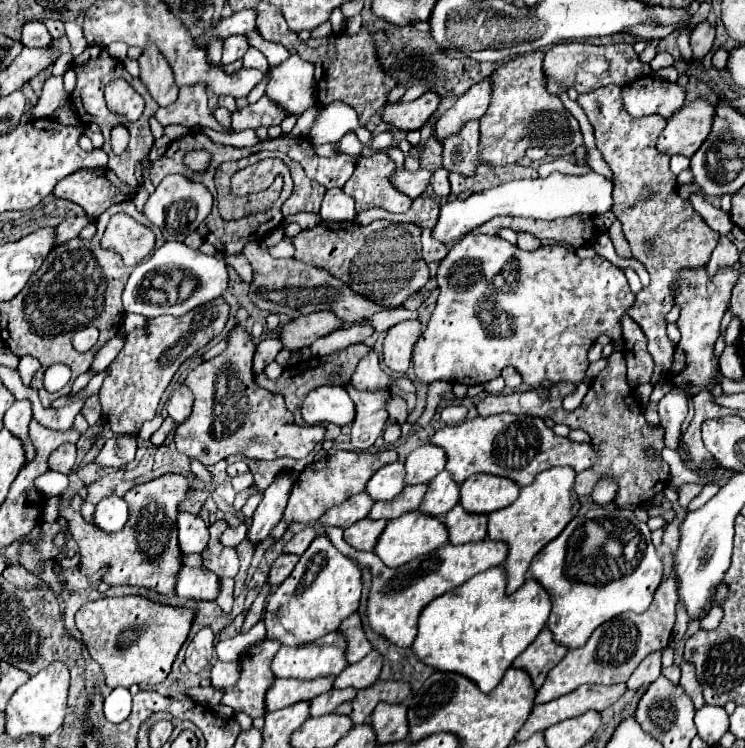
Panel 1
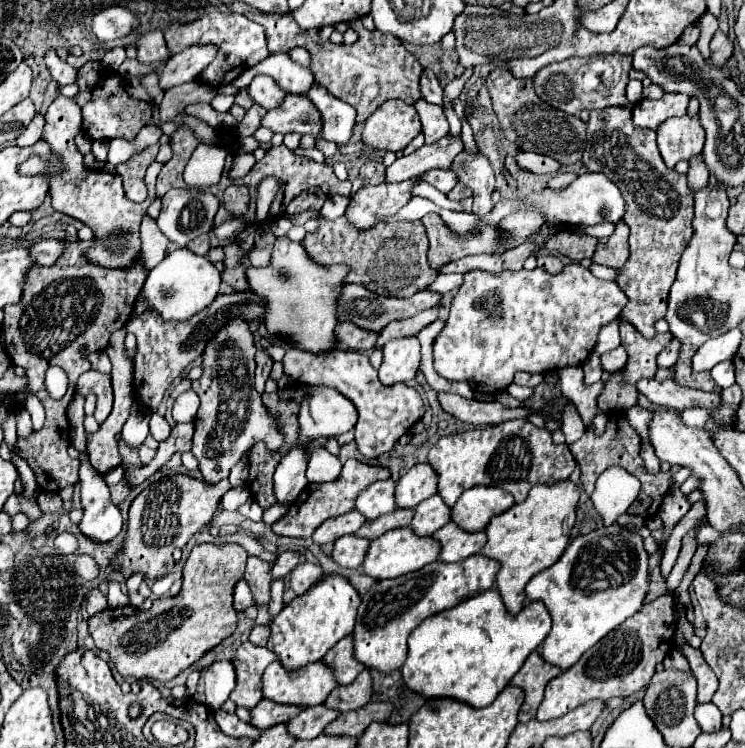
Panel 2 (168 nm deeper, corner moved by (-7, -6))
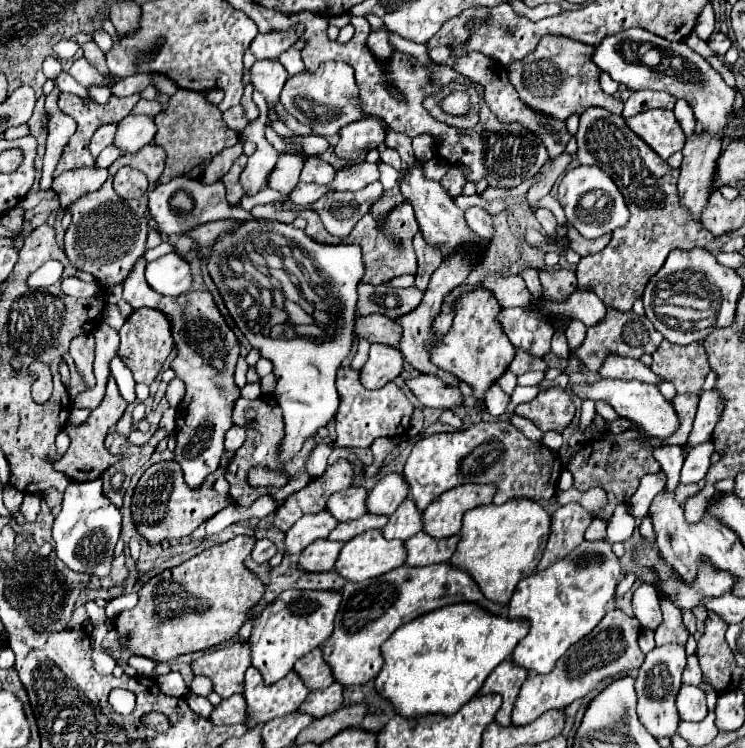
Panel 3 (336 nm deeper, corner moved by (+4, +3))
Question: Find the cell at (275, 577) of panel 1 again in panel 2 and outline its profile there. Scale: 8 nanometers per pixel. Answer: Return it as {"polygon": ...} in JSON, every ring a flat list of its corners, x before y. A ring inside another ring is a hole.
{"polygon":[[301,563,301,565,297,565,293,571,291,571,291,575,289,575,289,587,297,593,297,595,301,595,301,593,305,593,319,577,323,575,323,569,321,569,321,565,313,565,313,563]]}

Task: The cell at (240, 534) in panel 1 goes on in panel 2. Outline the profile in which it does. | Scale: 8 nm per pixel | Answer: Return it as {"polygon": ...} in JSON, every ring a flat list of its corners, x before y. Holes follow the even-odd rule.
{"polygon":[[201,543,193,547,183,567,183,589,177,597,155,599,149,611,125,605,89,617,95,647,109,655,111,665,123,679,171,681,235,631,233,587,243,577,245,561,247,551,237,543]]}

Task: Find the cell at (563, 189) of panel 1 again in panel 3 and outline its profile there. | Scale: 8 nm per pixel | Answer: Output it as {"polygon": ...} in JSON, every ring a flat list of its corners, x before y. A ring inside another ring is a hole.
{"polygon":[[578,166,578,168,568,170,558,186,558,202,566,212,568,224,576,228,588,240,596,240,604,234,614,232,616,228,624,226,630,216,624,204,624,196,620,194,618,186,612,182,612,178,608,178,608,174,604,174,604,170,596,166],[588,194,594,194,592,206,584,206,584,198]]}

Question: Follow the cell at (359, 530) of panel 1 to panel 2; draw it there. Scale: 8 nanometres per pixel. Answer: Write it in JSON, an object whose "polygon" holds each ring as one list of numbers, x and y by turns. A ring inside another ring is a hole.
{"polygon":[[343,535,335,541,333,559,343,567,359,567,363,563,363,555,367,553,367,547,371,545,369,539,357,537,357,535]]}

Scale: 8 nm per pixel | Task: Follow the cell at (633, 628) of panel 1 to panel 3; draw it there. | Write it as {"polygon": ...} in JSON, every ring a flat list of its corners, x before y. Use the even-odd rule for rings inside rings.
{"polygon":[[622,610,608,612,604,616,604,622,600,622,600,626,596,626,596,630,592,630,592,634,584,638,584,642,576,642,576,646,572,646,572,650,568,650,568,654,564,654,564,658,556,662,556,670,552,670,552,674,530,674,526,678,514,702,512,724,530,724,544,712,566,708,574,700,586,696,602,680,616,678,620,674,626,674,628,670,640,668,640,664,644,662,644,654,638,648,640,630,640,622,626,616]]}

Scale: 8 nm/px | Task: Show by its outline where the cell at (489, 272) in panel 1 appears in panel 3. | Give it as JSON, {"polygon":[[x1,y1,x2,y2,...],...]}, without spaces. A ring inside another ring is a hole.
{"polygon":[[474,290,462,294,460,300,454,306,454,324,450,332,444,334,442,342,434,348,432,362,438,368,458,376,458,380,466,382,472,388,474,398,484,402,488,388,506,372,508,364,512,362,514,346,500,330,500,326,494,322,494,316,500,312,500,306,496,302,484,302,496,300,490,290]]}

